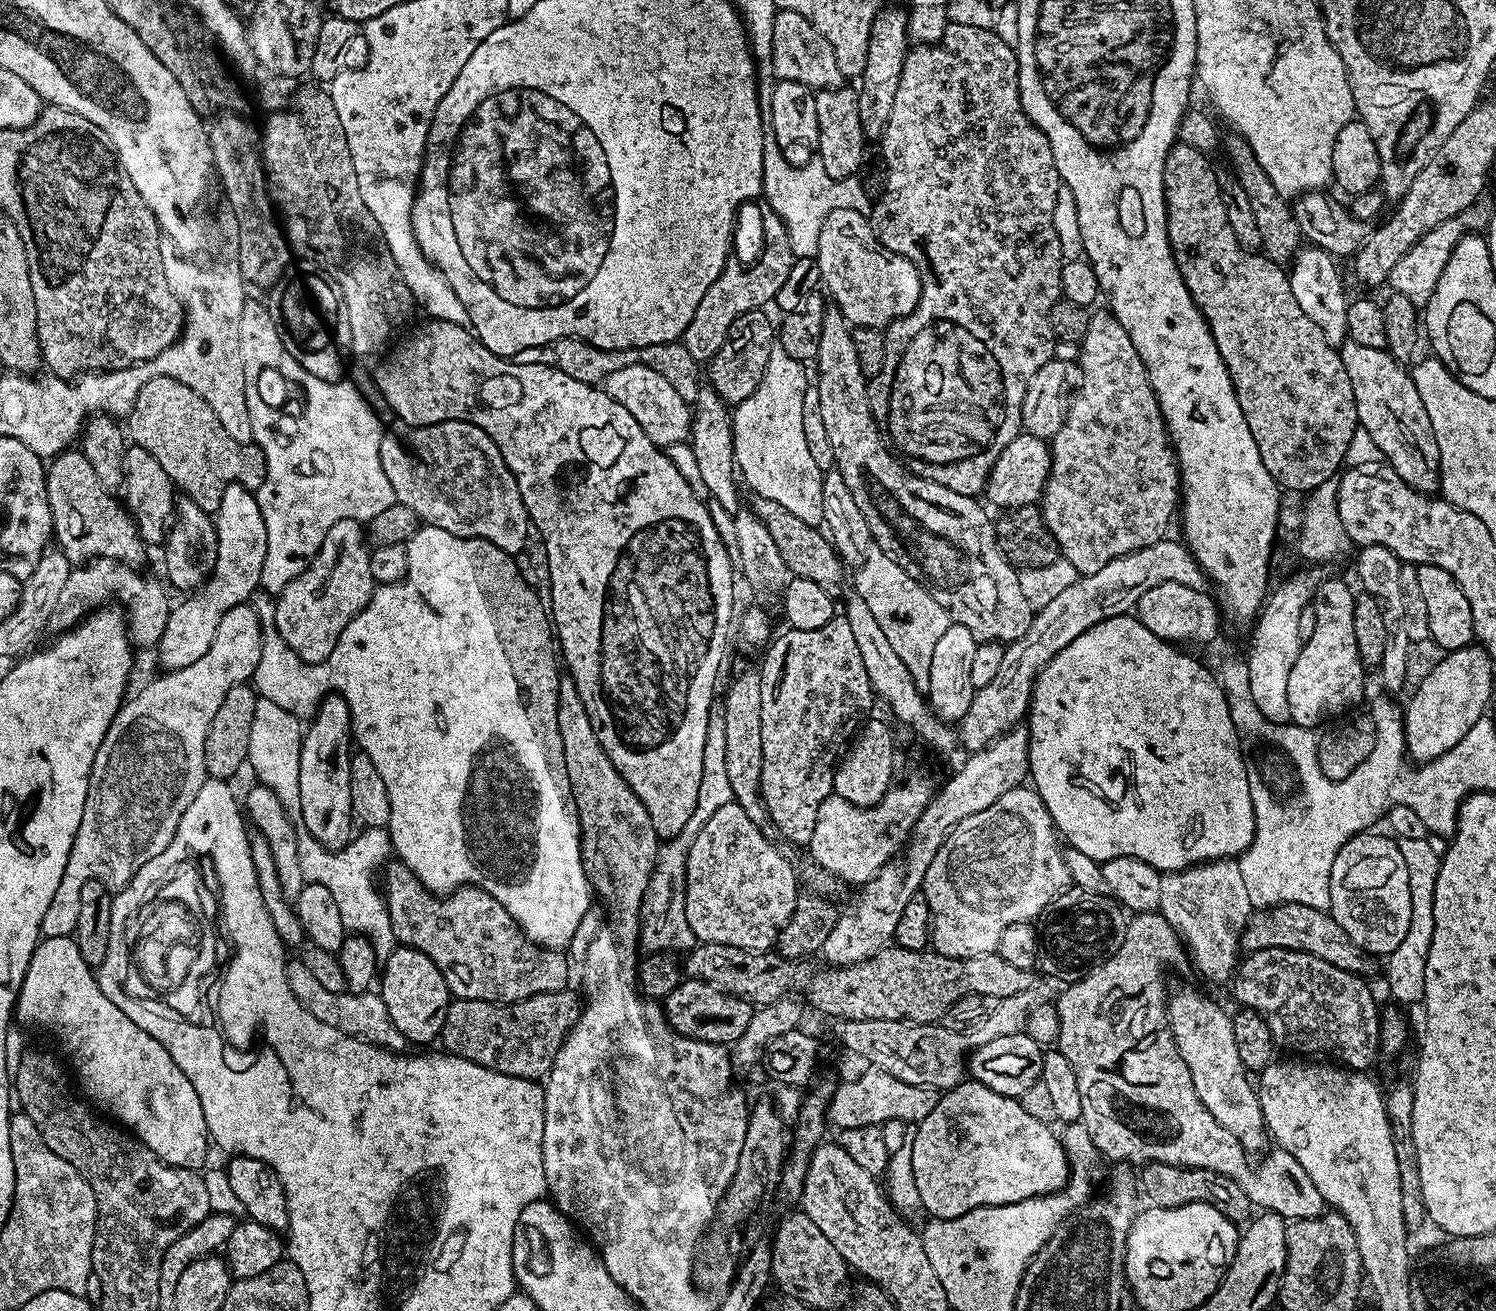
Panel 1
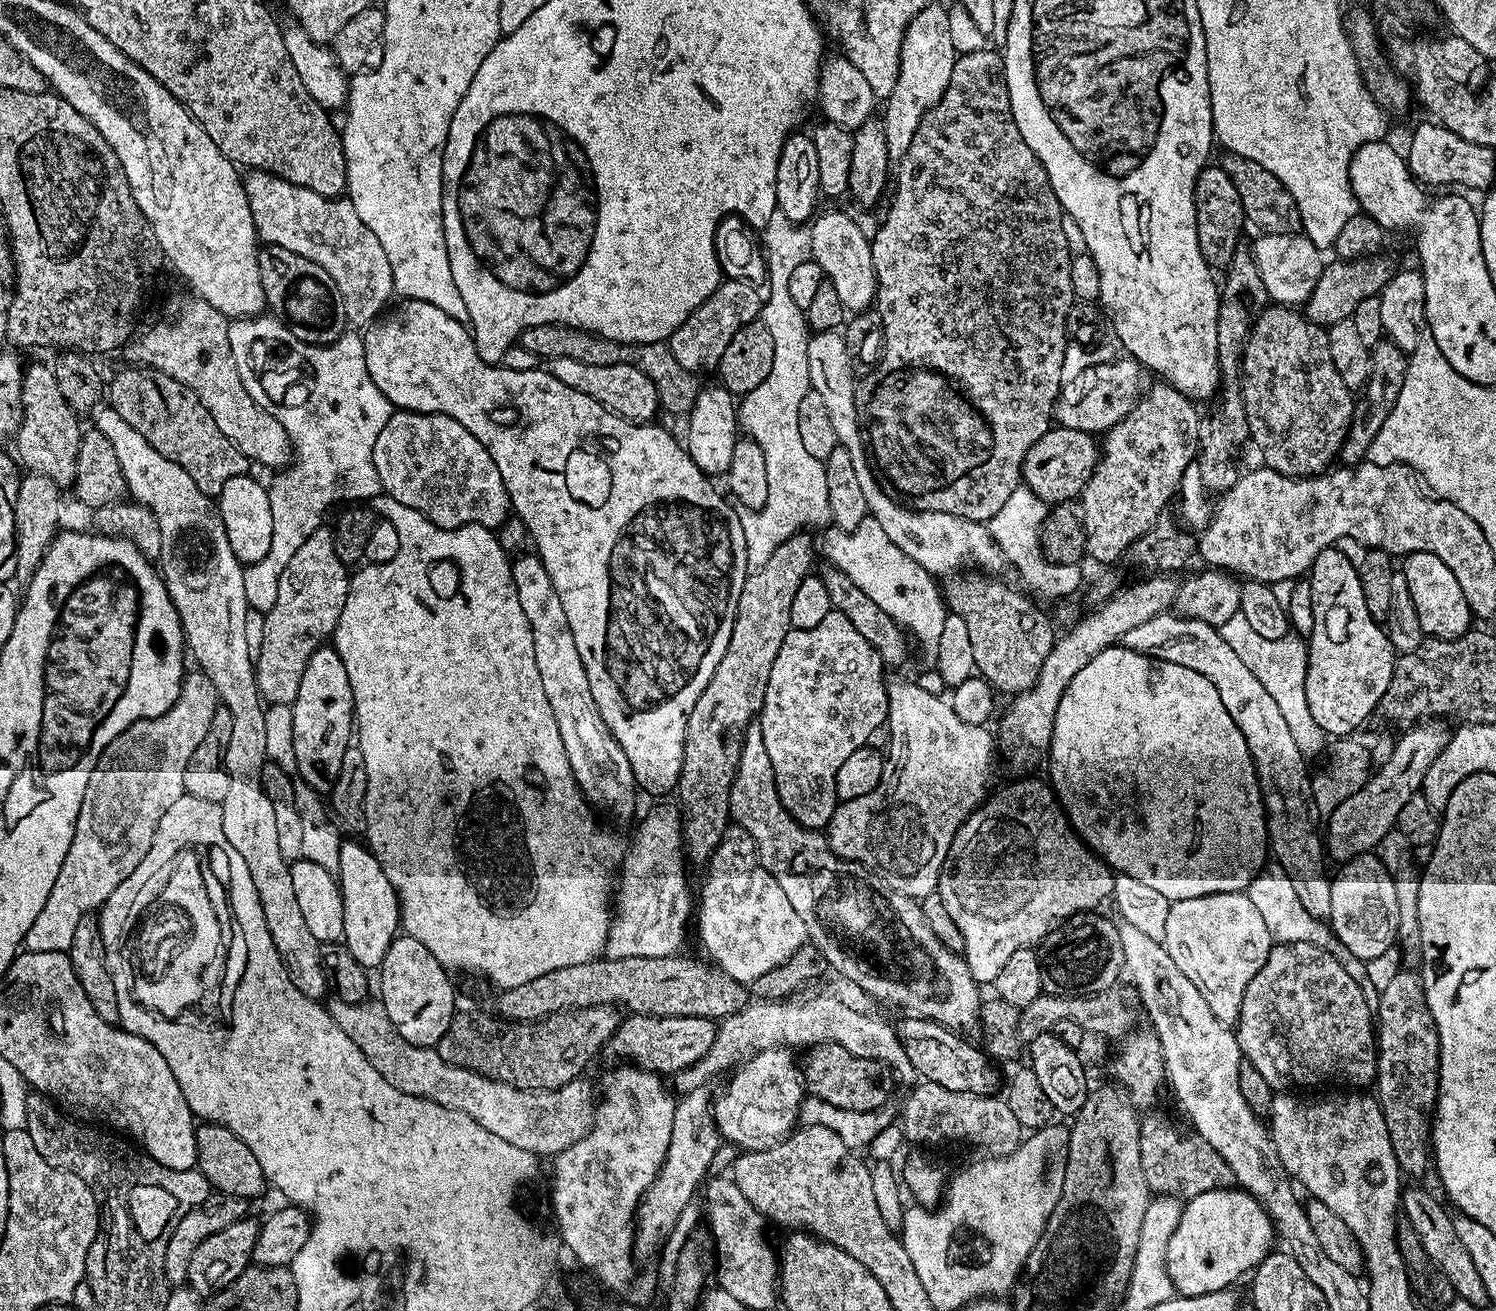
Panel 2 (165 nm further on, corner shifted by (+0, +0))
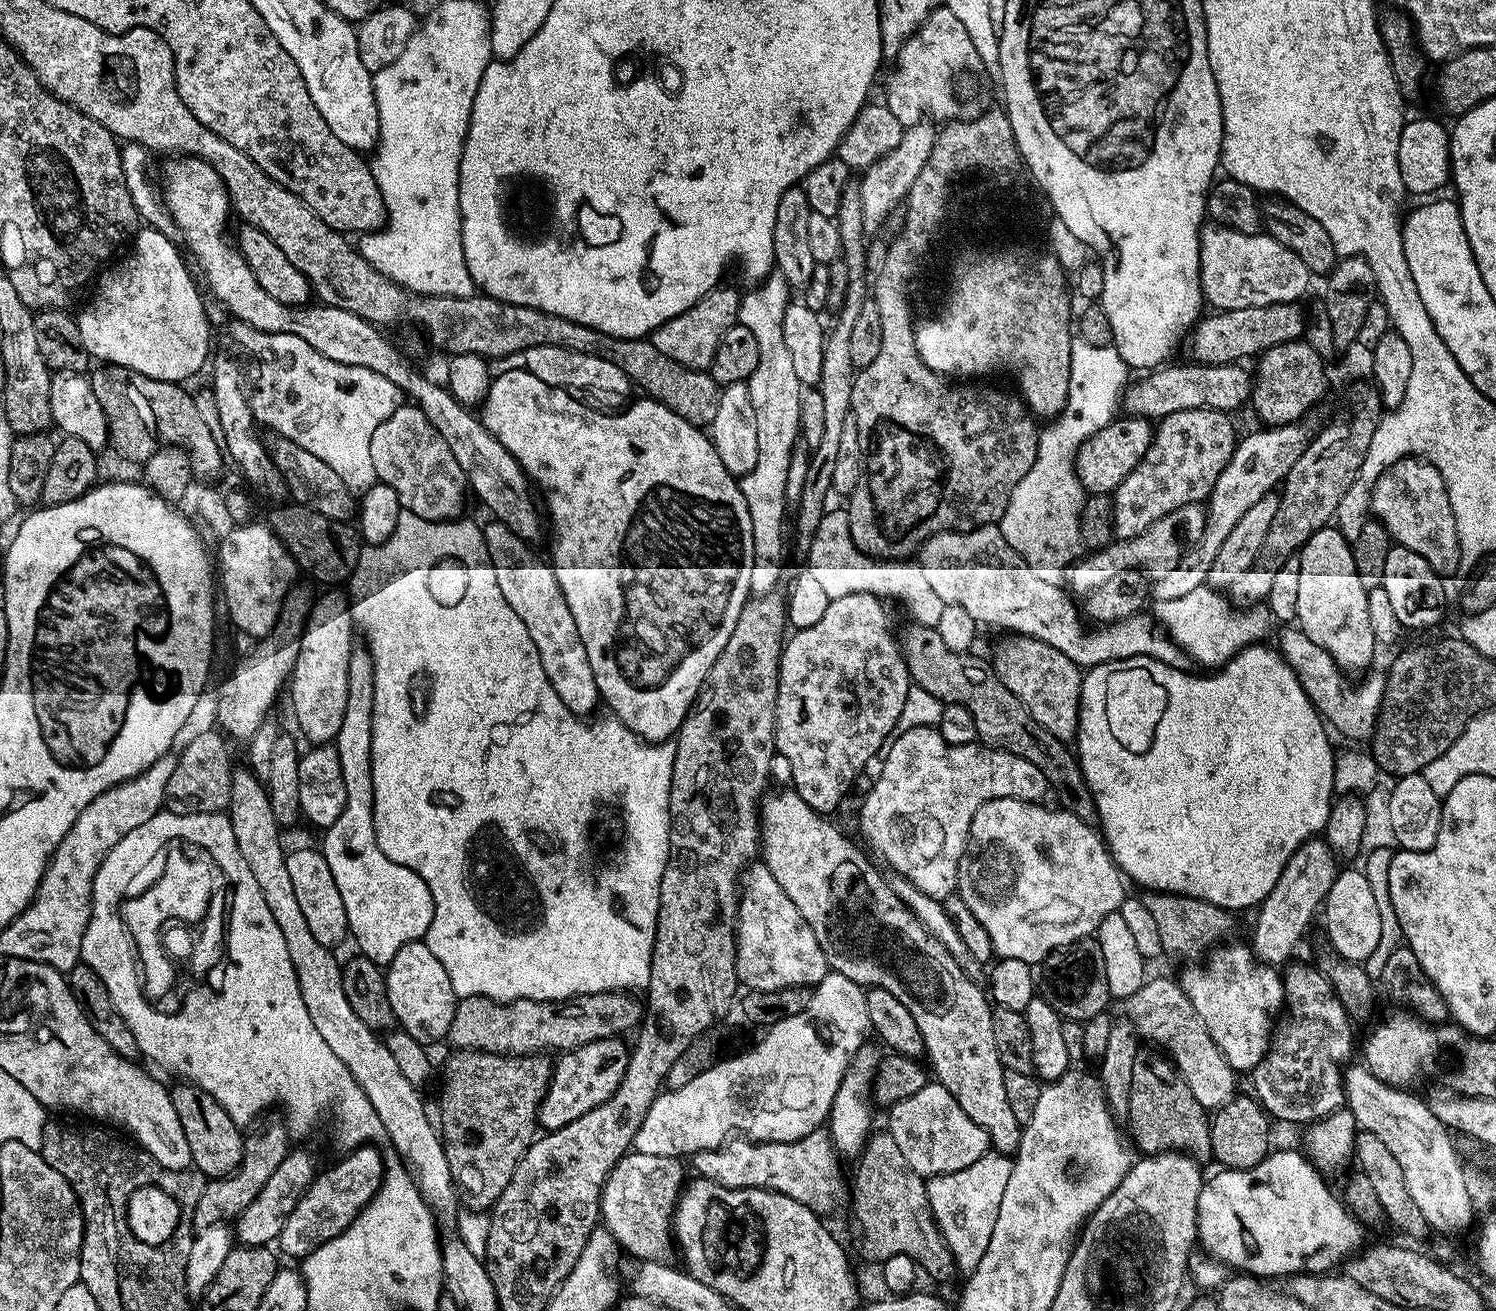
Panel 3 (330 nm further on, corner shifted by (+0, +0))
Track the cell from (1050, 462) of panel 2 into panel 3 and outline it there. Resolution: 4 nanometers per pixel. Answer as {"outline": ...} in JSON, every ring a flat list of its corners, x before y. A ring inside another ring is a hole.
{"outline":[[1125,415,1098,430,1089,440,1080,443,1076,451,1076,476,1085,493,1094,496,1106,496,1115,493,1116,488,1146,458,1146,450,1150,450,1154,435,1153,421,1143,416]]}

